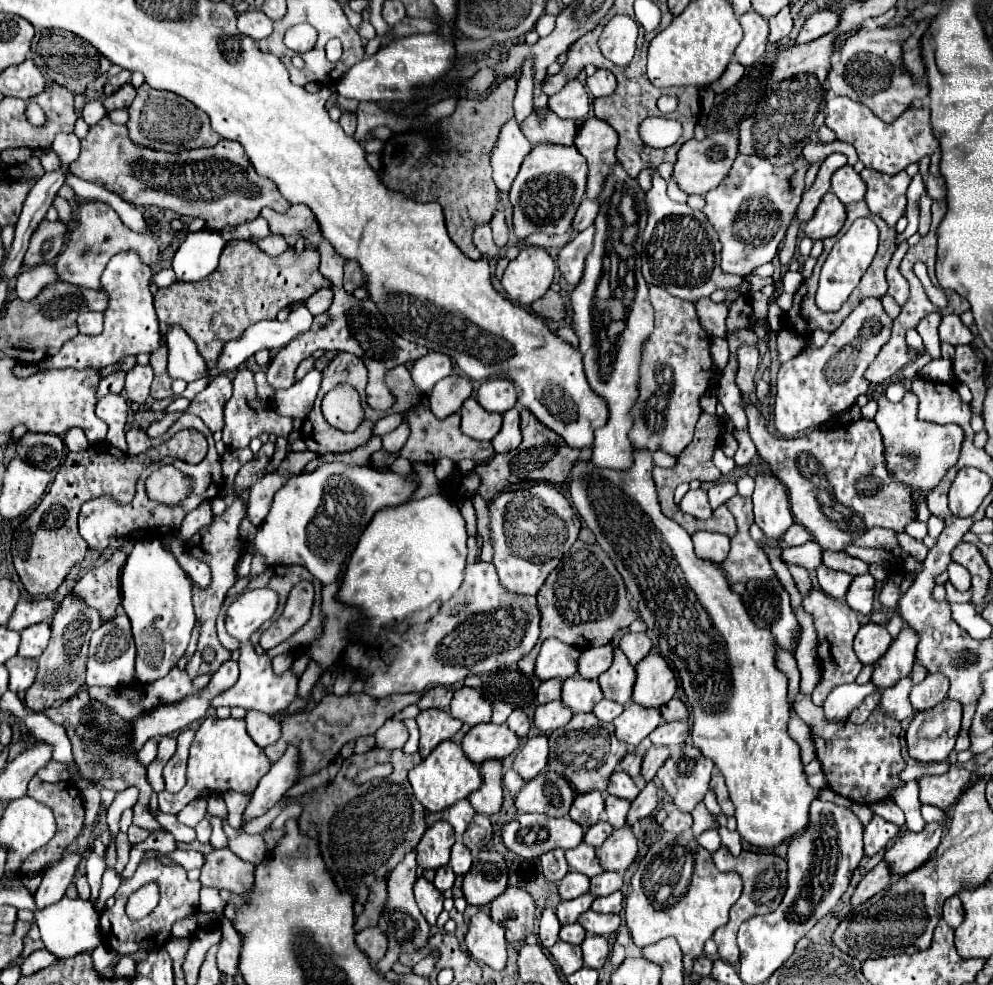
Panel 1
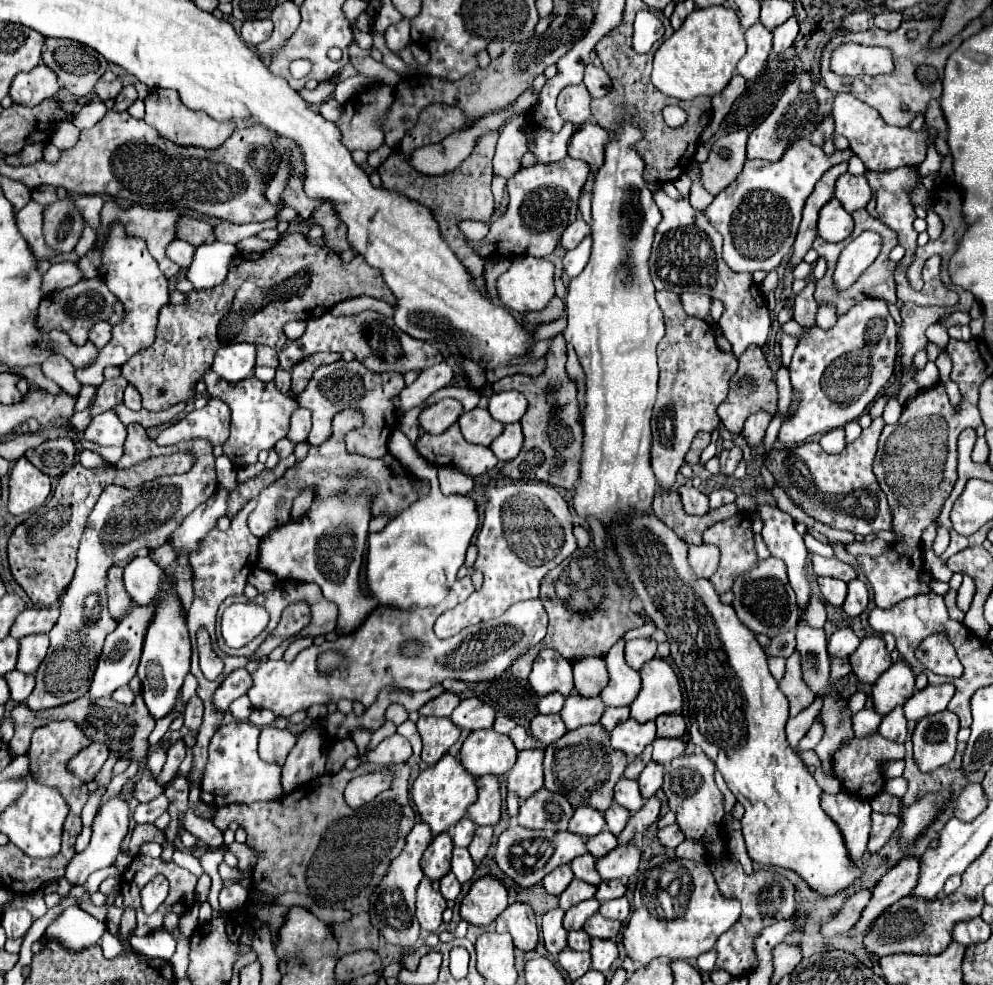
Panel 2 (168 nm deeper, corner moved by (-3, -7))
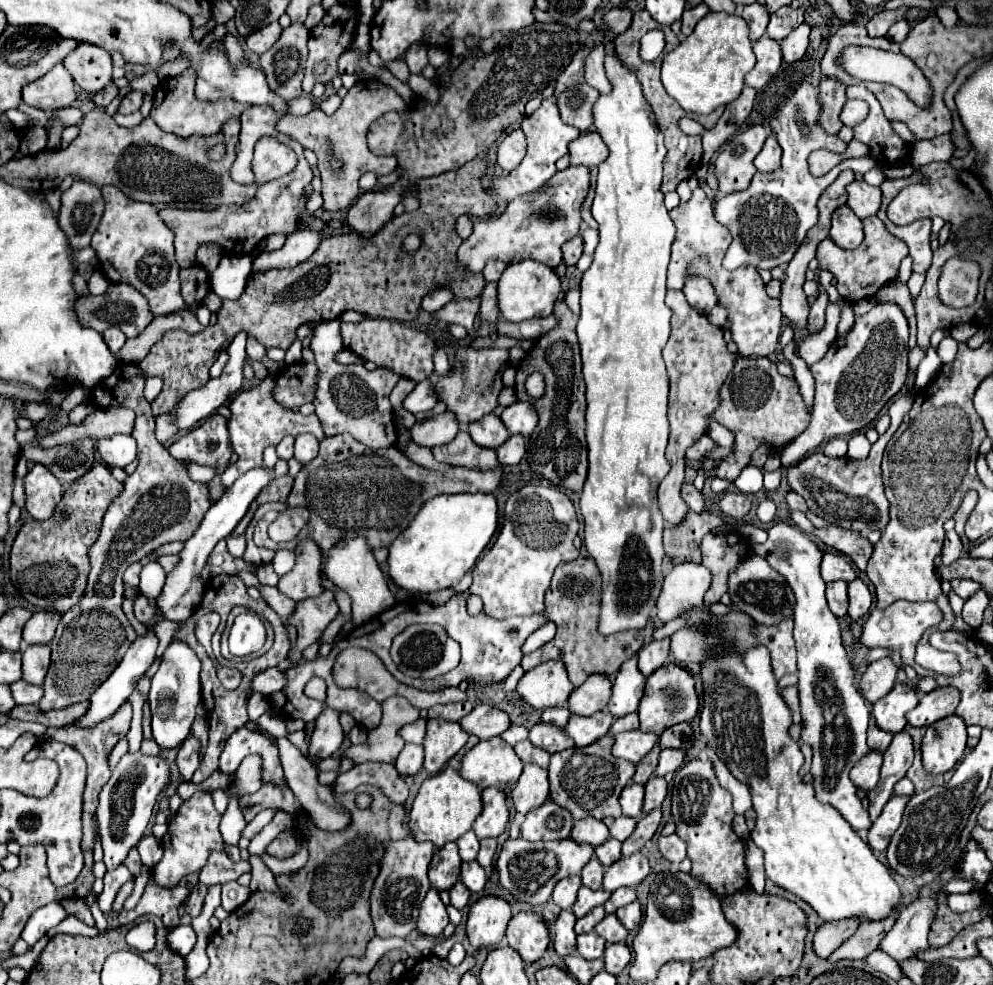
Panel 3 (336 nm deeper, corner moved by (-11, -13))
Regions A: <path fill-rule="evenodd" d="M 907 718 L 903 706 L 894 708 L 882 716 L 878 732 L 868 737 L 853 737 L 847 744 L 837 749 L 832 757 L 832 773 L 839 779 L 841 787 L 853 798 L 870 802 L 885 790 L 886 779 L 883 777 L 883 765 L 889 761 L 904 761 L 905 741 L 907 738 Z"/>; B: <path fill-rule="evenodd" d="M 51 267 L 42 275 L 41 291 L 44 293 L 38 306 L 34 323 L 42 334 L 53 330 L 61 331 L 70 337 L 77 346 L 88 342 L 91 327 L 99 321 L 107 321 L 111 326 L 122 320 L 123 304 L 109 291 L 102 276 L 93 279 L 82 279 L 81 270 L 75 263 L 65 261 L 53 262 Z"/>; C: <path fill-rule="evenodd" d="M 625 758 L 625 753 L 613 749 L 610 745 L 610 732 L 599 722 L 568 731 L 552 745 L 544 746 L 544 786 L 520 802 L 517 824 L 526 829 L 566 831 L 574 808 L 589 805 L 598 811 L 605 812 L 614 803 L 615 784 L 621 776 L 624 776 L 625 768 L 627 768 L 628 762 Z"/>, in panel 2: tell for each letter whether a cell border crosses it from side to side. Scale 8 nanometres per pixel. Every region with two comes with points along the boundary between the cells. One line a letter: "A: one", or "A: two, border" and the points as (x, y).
A: two, border (877, 732), (886, 738), (903, 744)
B: two, border (82, 280), (63, 288), (44, 296)
C: two, border (544, 787), (554, 792), (560, 792), (574, 807)

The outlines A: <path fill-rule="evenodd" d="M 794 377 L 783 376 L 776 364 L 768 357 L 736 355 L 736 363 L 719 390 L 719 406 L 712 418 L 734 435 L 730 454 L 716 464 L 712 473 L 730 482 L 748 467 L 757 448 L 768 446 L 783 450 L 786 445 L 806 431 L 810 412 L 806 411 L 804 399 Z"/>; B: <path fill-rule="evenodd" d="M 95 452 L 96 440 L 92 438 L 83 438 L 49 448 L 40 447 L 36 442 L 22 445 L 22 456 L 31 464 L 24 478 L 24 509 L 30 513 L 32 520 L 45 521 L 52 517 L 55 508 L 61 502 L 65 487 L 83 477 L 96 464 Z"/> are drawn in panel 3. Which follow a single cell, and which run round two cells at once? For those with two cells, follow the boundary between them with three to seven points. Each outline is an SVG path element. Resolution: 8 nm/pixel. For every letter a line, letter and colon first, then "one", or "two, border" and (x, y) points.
A: one
B: two, border (31, 464), (40, 462), (64, 487)

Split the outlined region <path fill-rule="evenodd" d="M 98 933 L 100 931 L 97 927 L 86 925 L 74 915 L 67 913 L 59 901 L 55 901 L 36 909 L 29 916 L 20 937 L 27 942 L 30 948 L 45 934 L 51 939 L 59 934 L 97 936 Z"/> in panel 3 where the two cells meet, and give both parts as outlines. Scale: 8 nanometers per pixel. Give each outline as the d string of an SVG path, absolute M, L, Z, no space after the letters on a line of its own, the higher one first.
M59 901L48 903L48 905L36 909L36 911L29 916L29 920L26 921L20 937L27 942L30 948L35 945L43 935L47 934L49 929L62 923L69 915Z
M69 915L66 917L62 923L56 925L47 931L47 937L49 939L55 937L59 934L68 934L73 936L97 936L100 931L97 930L97 927L90 927L83 923L83 921L74 917L74 915Z

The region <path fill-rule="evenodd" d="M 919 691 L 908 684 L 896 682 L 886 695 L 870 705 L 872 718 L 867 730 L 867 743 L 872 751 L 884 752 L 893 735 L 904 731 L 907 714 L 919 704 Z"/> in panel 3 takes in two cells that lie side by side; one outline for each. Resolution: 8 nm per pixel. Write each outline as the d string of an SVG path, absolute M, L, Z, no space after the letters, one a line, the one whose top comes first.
M896 682L886 695L870 705L872 720L881 731L896 735L907 726L907 714L919 704L919 691L908 684Z
M870 720L866 742L872 751L884 752L889 748L889 744L892 739L893 734L889 734L889 732L886 731L881 731L881 729L878 729L877 725L875 725L874 720Z

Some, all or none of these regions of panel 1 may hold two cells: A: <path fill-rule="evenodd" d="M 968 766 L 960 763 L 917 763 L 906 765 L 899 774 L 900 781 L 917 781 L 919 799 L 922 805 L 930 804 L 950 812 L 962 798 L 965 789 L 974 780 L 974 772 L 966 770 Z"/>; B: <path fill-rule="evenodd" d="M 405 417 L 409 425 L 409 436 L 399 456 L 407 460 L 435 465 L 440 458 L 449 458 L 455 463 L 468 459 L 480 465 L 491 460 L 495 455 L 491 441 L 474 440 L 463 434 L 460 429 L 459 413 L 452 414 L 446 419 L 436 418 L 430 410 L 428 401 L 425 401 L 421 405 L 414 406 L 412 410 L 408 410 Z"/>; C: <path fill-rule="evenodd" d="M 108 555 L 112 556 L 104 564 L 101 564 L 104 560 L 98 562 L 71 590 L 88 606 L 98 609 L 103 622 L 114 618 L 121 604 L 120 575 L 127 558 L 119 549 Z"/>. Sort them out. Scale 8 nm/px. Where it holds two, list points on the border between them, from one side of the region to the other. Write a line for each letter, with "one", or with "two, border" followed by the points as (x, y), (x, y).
A: two, border (950, 764), (943, 773), (926, 774), (917, 781)
B: one
C: one

